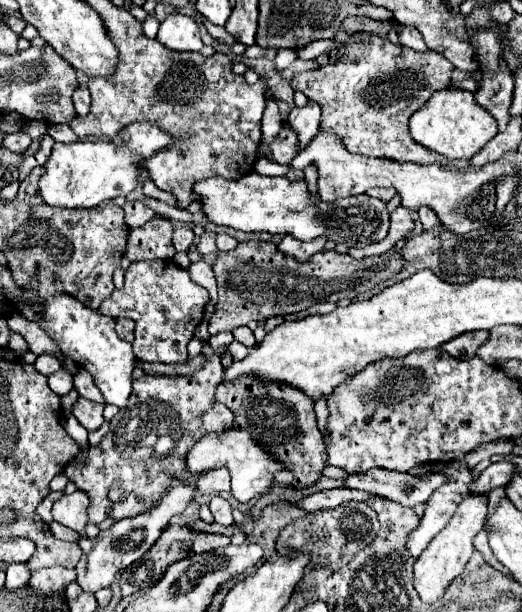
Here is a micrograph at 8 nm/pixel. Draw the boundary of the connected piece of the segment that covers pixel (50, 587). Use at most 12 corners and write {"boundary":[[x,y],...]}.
{"boundary":[[50,566],[32,572],[28,586],[62,592],[76,580],[74,568]]}

